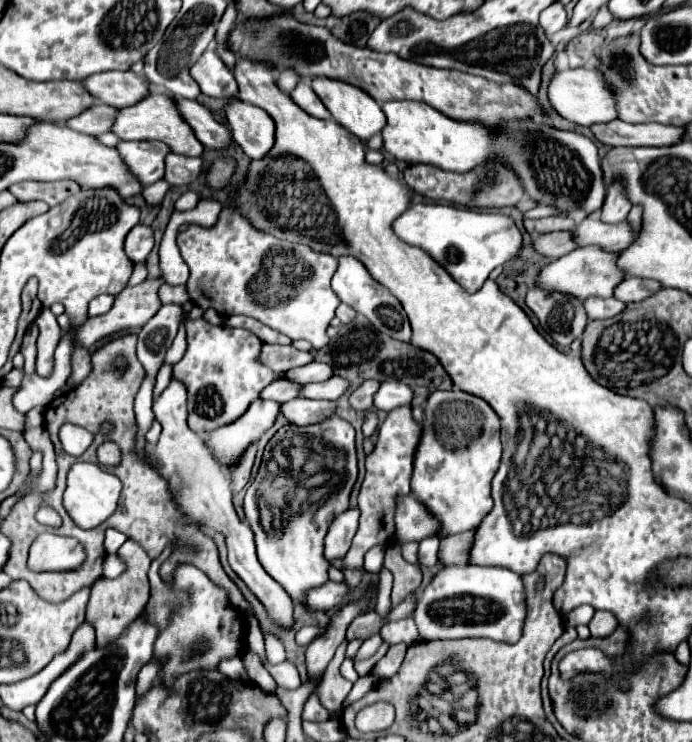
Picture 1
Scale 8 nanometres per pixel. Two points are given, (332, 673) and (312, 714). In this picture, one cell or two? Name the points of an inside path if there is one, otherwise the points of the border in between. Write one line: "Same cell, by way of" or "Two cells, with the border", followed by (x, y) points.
Two cells, with the border (315, 691), (316, 694), (318, 694), (318, 698), (319, 701), (322, 703), (322, 706), (325, 706), (329, 710), (329, 719)

